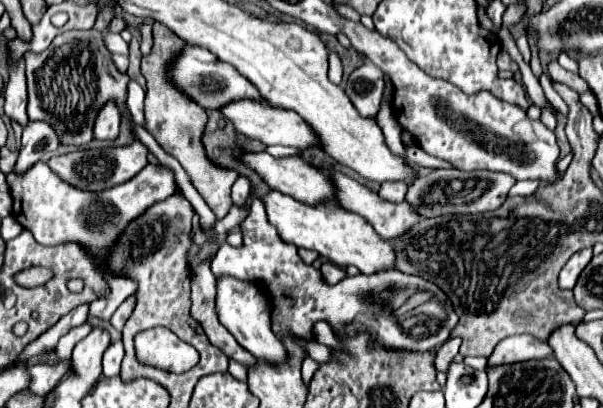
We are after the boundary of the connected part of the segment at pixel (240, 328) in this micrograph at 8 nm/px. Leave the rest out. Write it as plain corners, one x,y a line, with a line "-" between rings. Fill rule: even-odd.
235,277
217,279
217,315
219,315
219,321
237,339
237,343
243,349
247,349
253,357
267,361
271,365
279,365
287,361
287,349
271,329
269,297
257,285
251,285
249,281
241,281

